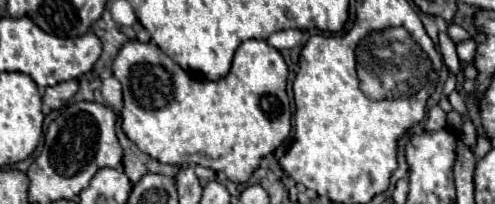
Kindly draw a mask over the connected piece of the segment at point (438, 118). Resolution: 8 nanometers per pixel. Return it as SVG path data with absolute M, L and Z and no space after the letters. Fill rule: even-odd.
M432 106L428 110L426 130L442 130L442 128L446 128L446 112L440 106Z

